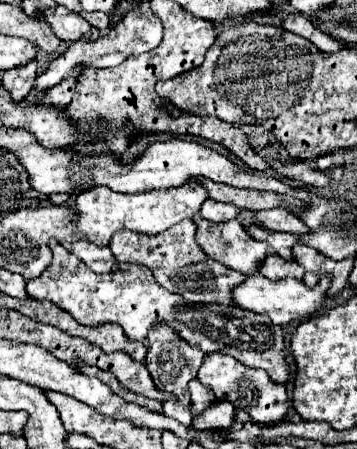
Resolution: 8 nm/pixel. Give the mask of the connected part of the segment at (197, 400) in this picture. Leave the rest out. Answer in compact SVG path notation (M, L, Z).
M192 380L190 382L190 394L192 394L192 416L198 416L202 410L206 410L212 402L214 402L214 392L200 384L198 380Z

